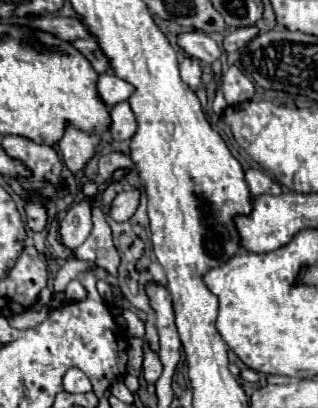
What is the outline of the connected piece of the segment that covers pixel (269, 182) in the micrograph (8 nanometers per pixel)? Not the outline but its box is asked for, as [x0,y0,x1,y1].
[246,170,282,196]

